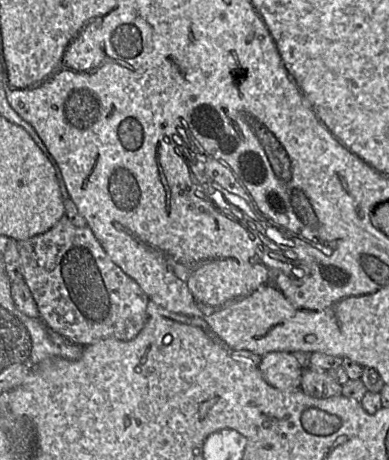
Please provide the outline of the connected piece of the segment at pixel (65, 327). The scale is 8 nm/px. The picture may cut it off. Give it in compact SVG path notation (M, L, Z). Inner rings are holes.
M63 215L48 231L19 243L24 281L42 322L82 347L105 339L130 341L149 316L149 297L105 252L88 227L75 227Z

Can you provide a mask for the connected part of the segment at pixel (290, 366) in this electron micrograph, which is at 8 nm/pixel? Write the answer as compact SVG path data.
M269 352L258 364L263 378L279 390L299 388L303 368L289 352Z

